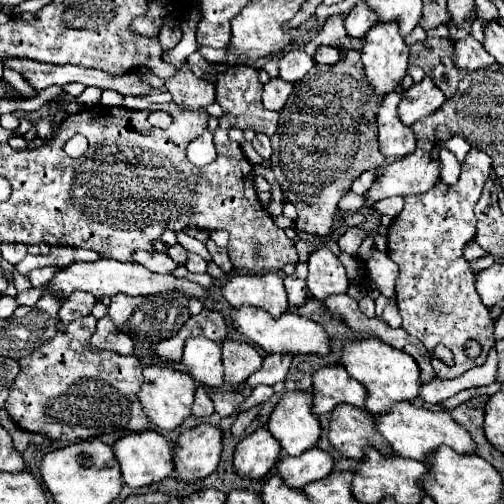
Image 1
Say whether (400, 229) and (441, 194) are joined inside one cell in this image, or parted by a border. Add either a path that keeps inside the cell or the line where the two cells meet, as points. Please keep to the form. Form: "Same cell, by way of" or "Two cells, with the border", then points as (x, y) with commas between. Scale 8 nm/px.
Same cell, by way of (412, 234), (420, 220)

